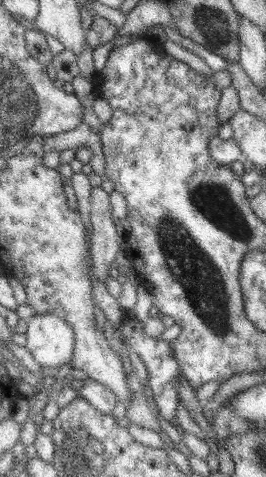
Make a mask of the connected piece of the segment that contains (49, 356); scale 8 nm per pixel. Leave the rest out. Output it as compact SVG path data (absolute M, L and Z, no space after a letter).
M52 314L32 315L25 320L26 350L42 368L58 368L71 359L73 331Z

